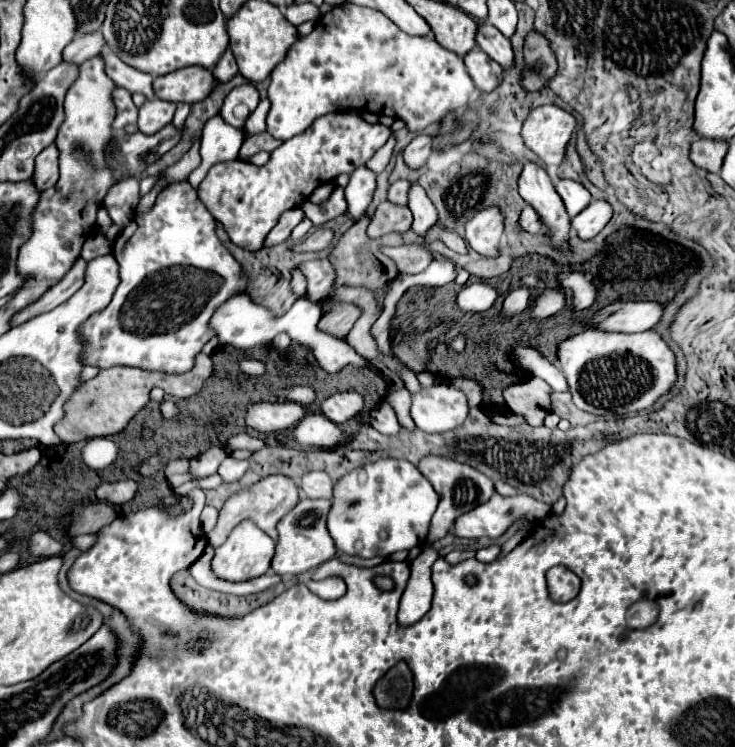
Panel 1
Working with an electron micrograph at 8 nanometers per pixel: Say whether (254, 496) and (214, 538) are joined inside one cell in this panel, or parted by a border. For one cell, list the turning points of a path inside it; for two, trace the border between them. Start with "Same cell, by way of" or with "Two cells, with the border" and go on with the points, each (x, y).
Same cell, by way of (234, 513)

